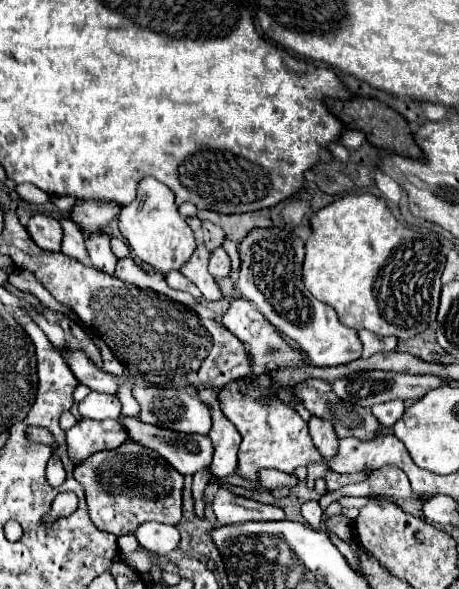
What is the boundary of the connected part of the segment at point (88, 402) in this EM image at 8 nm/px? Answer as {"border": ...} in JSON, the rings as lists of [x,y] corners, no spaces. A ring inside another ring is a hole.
{"border":[[[90,391],[90,395],[78,403],[78,413],[84,419],[120,419],[120,401],[116,395],[108,395],[108,393],[96,393]]]}

